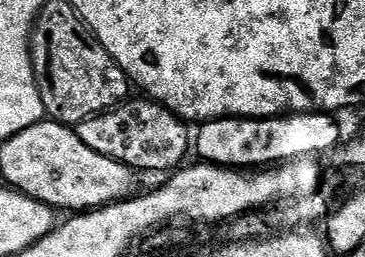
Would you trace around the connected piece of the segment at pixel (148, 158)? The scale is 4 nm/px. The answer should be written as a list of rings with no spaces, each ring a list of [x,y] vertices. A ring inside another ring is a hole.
[[[130,99],[105,114],[81,122],[76,127],[77,135],[92,151],[123,162],[134,170],[165,174],[178,169],[184,163],[188,146],[189,149],[191,146],[191,134],[187,132],[186,123],[157,102],[138,99]]]

